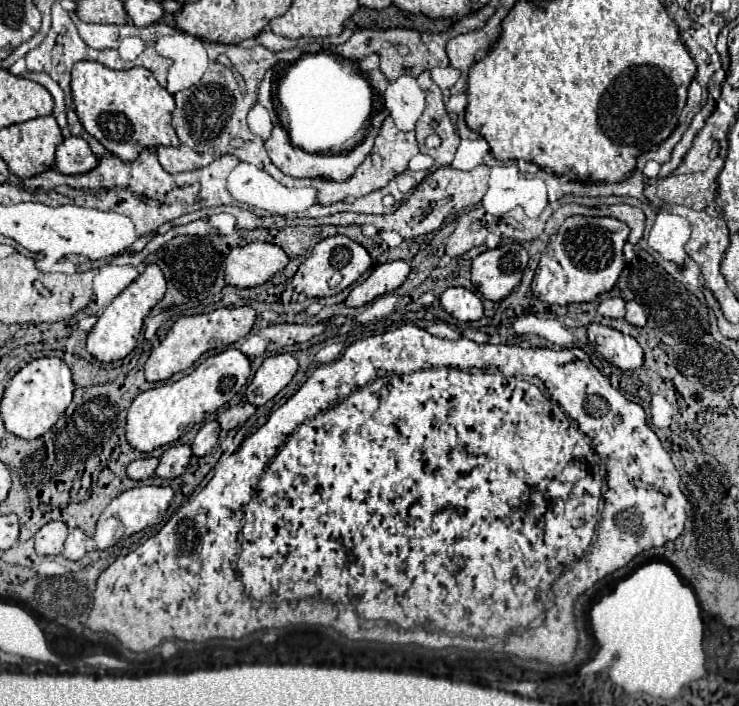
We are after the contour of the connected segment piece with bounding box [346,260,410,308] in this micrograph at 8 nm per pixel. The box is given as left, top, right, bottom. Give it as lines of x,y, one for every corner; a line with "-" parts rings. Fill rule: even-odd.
394,260
380,264
364,282
354,286
354,290
346,298
346,306
360,308
372,302
374,298
396,290
410,274
410,264
404,260

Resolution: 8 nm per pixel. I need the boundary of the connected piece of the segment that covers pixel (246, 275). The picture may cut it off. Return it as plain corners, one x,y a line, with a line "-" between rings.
270,242
236,246
224,260
226,282
236,288
254,288
282,272
288,264
286,252

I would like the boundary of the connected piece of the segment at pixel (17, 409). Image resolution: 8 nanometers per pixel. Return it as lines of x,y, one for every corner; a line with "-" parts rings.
52,356
52,358
38,358
28,362
8,382
2,398
2,420
6,430
26,440
42,436
56,424
58,416
70,406
74,388
76,386
72,380
72,372
64,364
64,360

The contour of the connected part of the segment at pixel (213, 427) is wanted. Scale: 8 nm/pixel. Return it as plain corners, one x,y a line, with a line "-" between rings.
218,420
206,422
198,430
198,434
196,434
194,442
192,442
194,456
206,456
218,444
218,436
220,436
220,422

